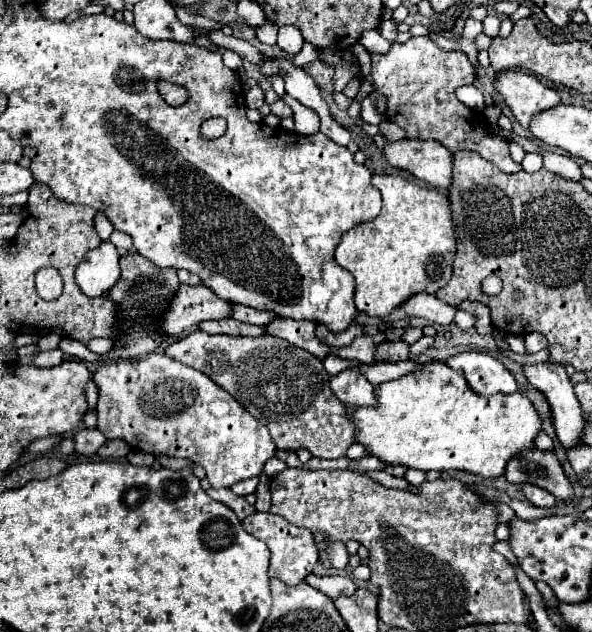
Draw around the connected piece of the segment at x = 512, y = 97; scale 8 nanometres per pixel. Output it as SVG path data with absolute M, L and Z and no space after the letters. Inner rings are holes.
M504 71L494 79L494 89L504 97L516 121L526 129L536 111L552 109L560 103L560 95L544 87L536 77L522 71Z

